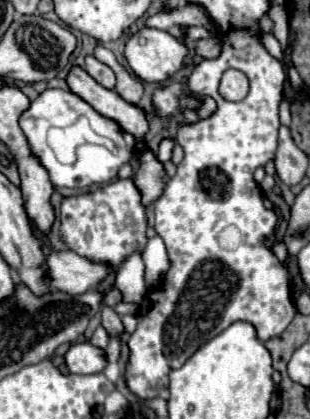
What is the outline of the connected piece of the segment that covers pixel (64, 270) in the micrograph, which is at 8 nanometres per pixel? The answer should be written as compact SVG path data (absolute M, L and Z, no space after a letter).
M67 250L45 254L45 268L49 284L67 294L83 294L107 276L103 264L91 264Z

